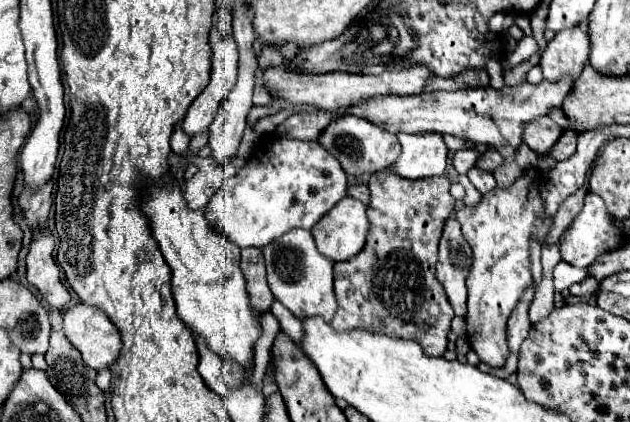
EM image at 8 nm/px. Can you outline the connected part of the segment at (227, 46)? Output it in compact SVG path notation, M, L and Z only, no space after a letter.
M213 31L213 65L211 65L211 79L201 95L191 103L181 127L183 131L193 137L197 133L209 133L211 121L219 111L219 105L233 89L237 81L237 45L233 39L225 39L221 33Z

